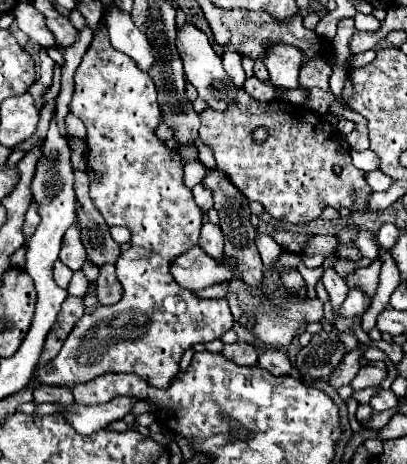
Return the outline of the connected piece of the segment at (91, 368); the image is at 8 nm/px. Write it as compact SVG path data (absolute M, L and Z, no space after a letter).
M101 26L97 36L93 38L89 50L83 56L75 72L75 94L69 104L71 112L83 120L87 128L87 170L91 180L91 200L99 214L105 218L107 226L123 226L121 216L139 216L139 214L173 214L173 224L163 224L167 220L159 220L153 232L147 232L147 224L125 224L131 230L131 248L119 256L115 262L117 278L123 284L123 298L113 306L97 308L91 314L85 314L79 324L67 336L61 352L43 368L35 368L31 388L41 386L65 386L73 388L75 384L89 382L105 372L133 372L145 378L155 388L167 388L171 380L179 372L179 358L185 350L193 348L199 342L211 342L221 338L231 326L233 316L229 312L227 300L199 300L193 292L179 288L169 272L169 262L193 248L199 240L203 212L195 204L189 188L183 186L183 160L179 154L165 146L155 136L155 126L161 122L161 110L157 104L155 84L148 73L139 69L135 61L124 53L117 52L109 44L107 30Z

